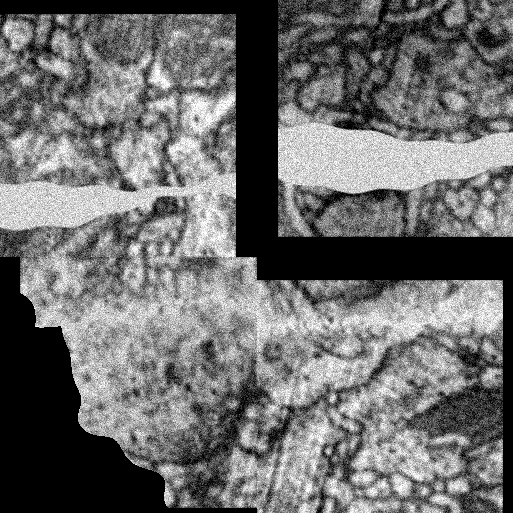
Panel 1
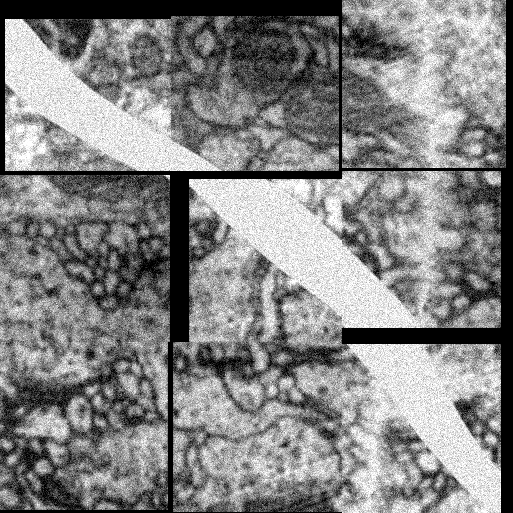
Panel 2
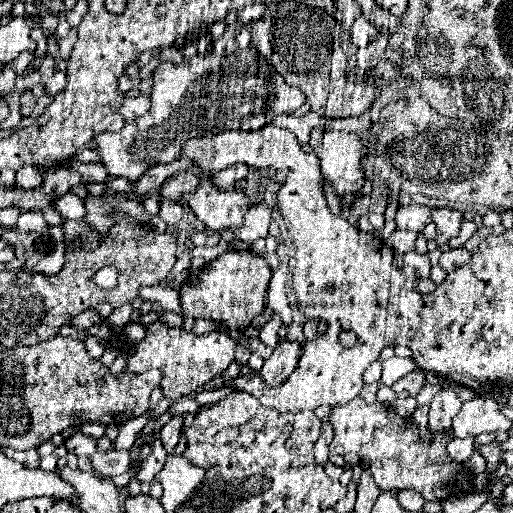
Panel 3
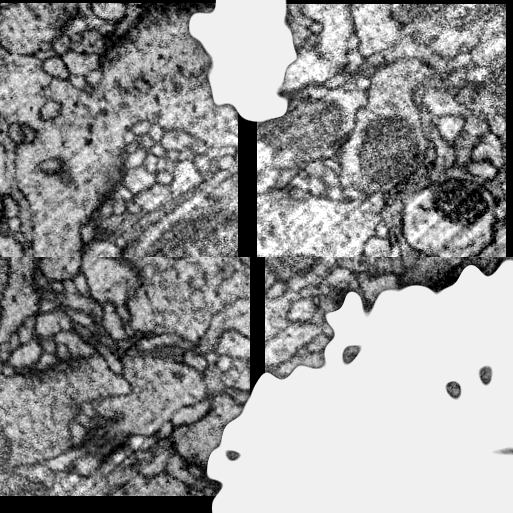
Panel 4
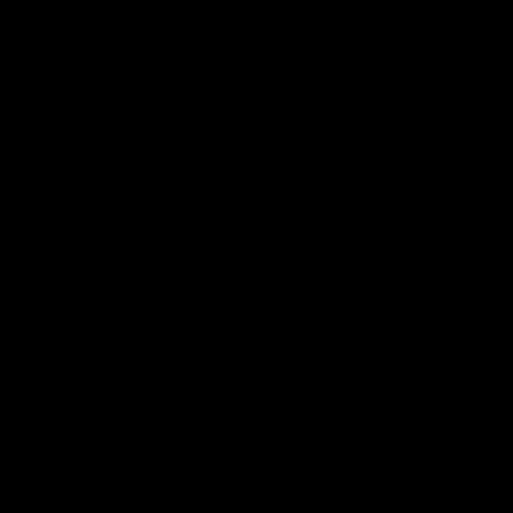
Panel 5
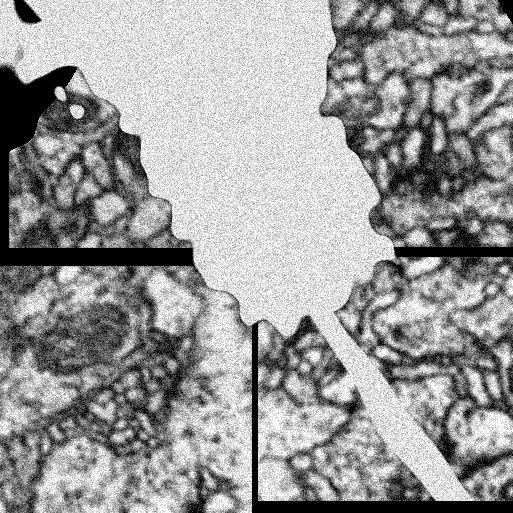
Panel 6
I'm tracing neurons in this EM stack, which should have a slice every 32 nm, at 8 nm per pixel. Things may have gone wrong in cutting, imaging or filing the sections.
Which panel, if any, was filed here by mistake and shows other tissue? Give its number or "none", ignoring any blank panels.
none

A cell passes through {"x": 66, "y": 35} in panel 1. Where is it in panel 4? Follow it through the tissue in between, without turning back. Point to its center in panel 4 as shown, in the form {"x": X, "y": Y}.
{"x": 449, "y": 127}

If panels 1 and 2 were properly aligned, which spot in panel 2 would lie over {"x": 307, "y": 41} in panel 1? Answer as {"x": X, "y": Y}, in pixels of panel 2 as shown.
{"x": 362, "y": 150}

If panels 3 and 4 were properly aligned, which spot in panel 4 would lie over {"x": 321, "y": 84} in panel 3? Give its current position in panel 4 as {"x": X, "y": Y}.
{"x": 390, "y": 99}

